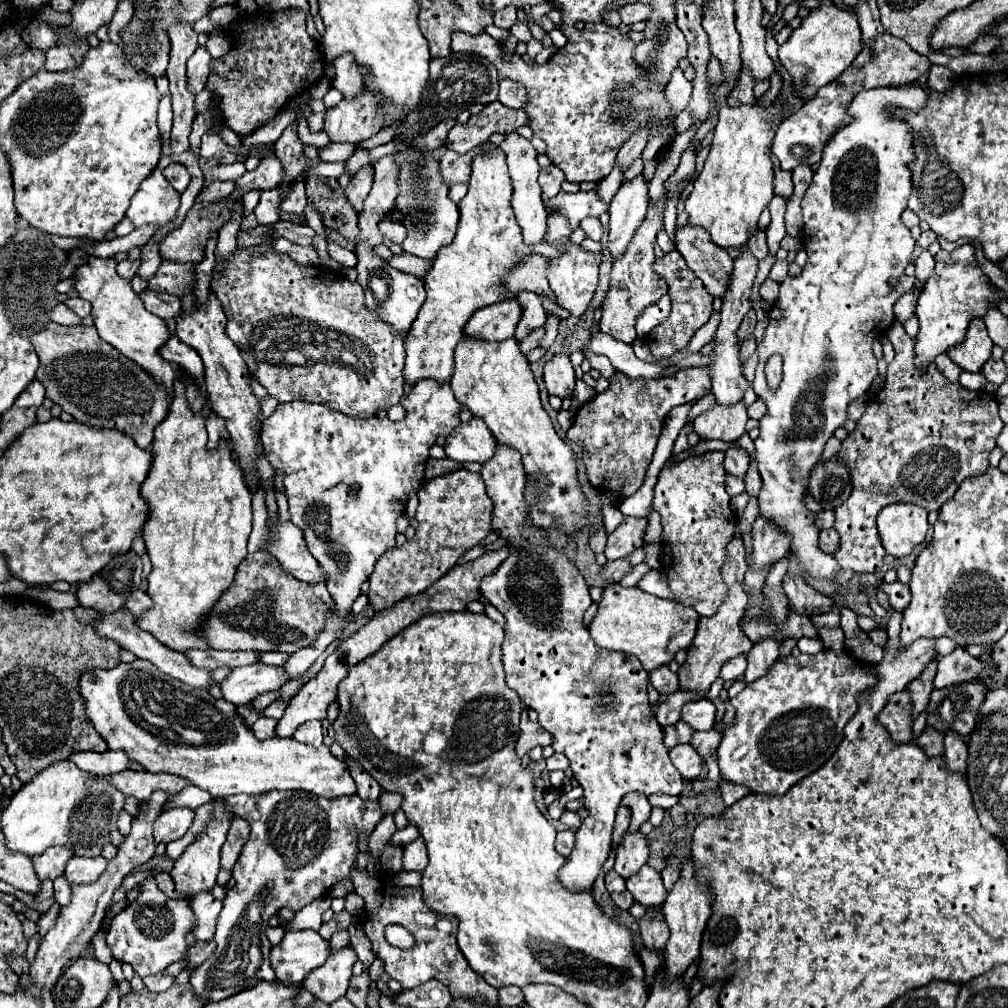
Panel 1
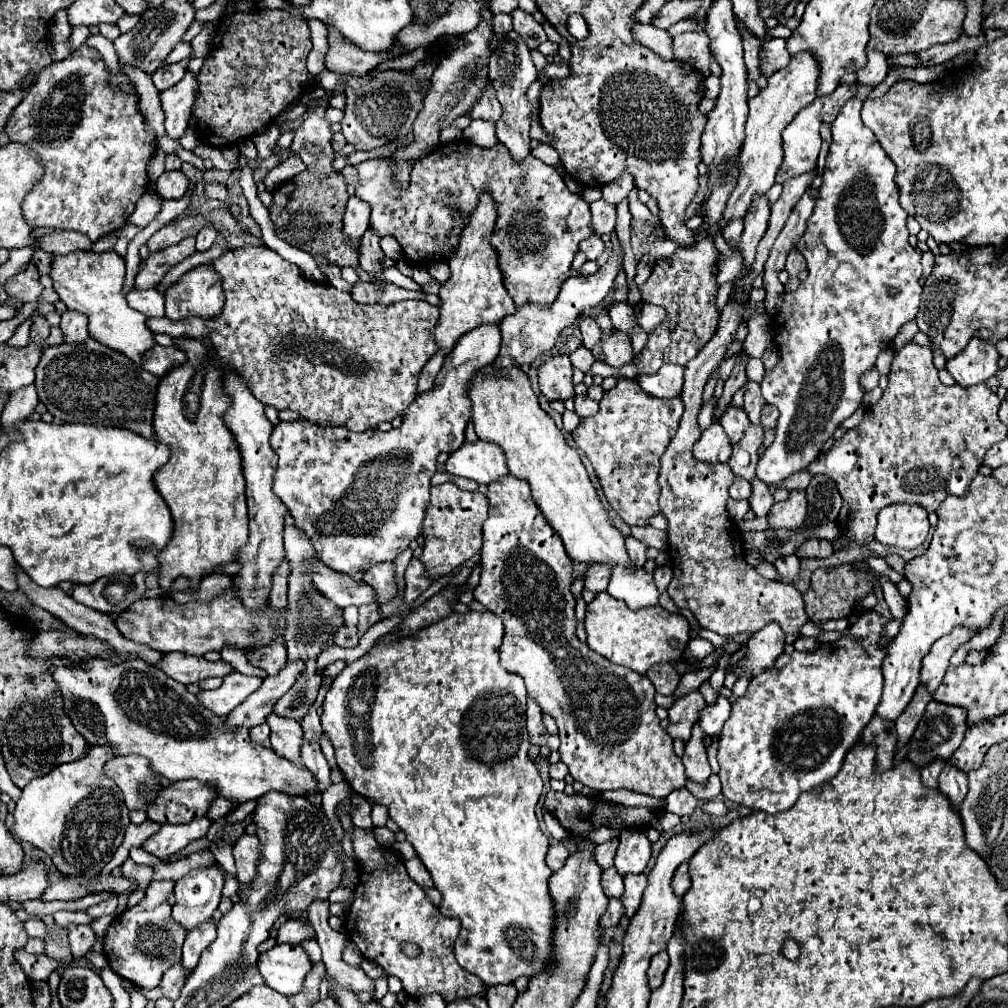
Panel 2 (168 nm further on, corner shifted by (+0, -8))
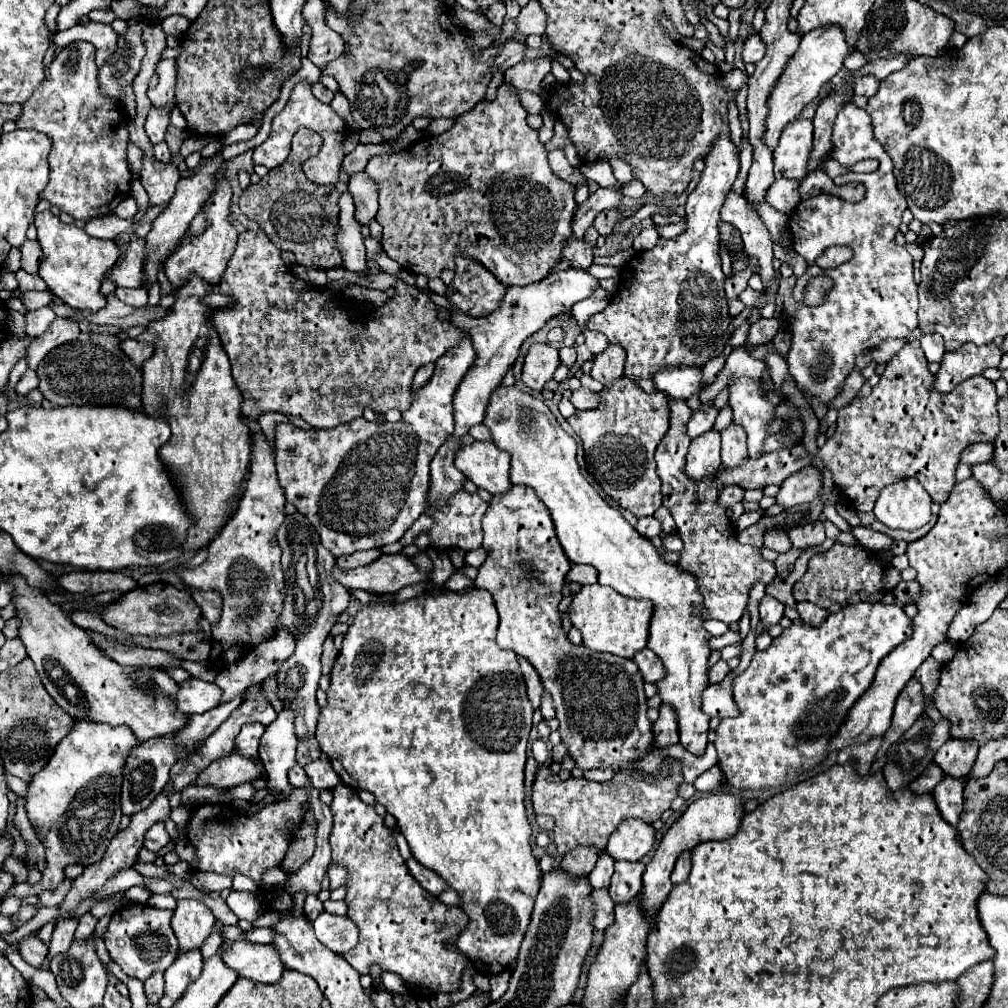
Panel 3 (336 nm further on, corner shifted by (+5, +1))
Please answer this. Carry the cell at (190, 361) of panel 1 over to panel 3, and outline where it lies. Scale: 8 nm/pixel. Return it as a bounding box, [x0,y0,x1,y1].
[120,340,154,366]

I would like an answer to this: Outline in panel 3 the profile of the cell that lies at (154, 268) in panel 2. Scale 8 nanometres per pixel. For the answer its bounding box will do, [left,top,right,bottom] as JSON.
[108,234,146,288]

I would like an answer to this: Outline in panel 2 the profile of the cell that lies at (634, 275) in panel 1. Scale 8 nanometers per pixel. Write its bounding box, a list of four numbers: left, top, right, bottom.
[599,329,633,367]

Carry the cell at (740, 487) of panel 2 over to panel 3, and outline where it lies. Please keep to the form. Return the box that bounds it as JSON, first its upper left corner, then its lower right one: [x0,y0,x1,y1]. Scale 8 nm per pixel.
[718,486,744,508]

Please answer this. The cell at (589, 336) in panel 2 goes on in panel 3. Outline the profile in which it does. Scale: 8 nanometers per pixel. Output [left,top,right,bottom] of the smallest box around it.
[582,330,608,356]

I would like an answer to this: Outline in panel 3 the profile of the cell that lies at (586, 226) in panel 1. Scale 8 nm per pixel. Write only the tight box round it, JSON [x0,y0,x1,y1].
[562,240,594,270]

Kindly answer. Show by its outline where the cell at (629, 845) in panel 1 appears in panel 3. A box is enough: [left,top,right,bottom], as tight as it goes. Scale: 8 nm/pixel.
[606,818,656,860]

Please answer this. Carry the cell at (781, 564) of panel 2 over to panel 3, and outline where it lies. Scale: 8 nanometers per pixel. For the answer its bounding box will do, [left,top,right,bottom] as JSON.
[764,530,792,554]

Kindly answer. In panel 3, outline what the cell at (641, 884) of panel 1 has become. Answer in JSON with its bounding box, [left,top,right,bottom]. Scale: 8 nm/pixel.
[610,860,644,904]

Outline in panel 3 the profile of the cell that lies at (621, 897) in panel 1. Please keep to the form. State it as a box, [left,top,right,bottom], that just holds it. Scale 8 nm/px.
[592,890,614,930]

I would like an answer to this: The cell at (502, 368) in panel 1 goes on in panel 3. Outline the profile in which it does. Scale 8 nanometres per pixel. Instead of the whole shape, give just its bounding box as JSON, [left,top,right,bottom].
[484,386,712,756]

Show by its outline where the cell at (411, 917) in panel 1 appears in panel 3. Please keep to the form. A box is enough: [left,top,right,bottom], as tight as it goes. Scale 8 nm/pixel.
[330,784,470,996]

